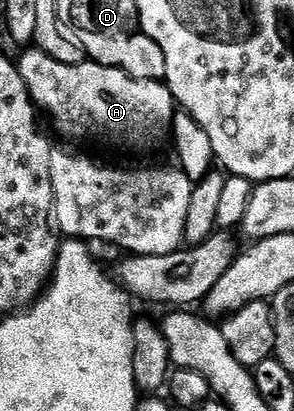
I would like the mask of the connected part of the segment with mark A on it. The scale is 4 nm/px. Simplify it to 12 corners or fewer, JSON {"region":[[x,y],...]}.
{"region":[[16,58],[35,107],[74,138],[154,146],[165,81],[117,65]]}

